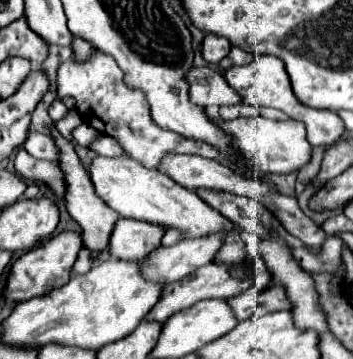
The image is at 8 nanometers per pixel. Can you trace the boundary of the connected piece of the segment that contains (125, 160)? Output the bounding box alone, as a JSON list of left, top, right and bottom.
[87,155,249,267]

